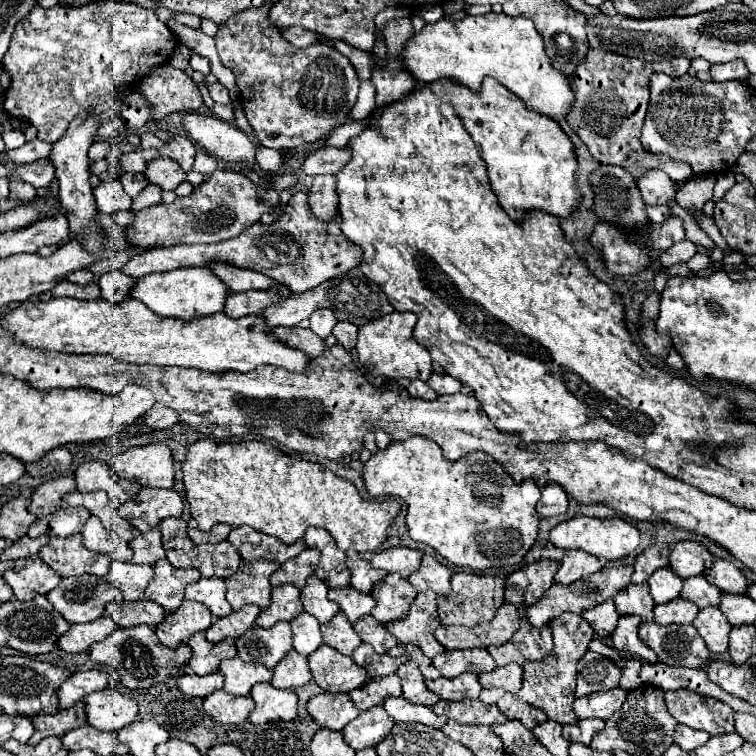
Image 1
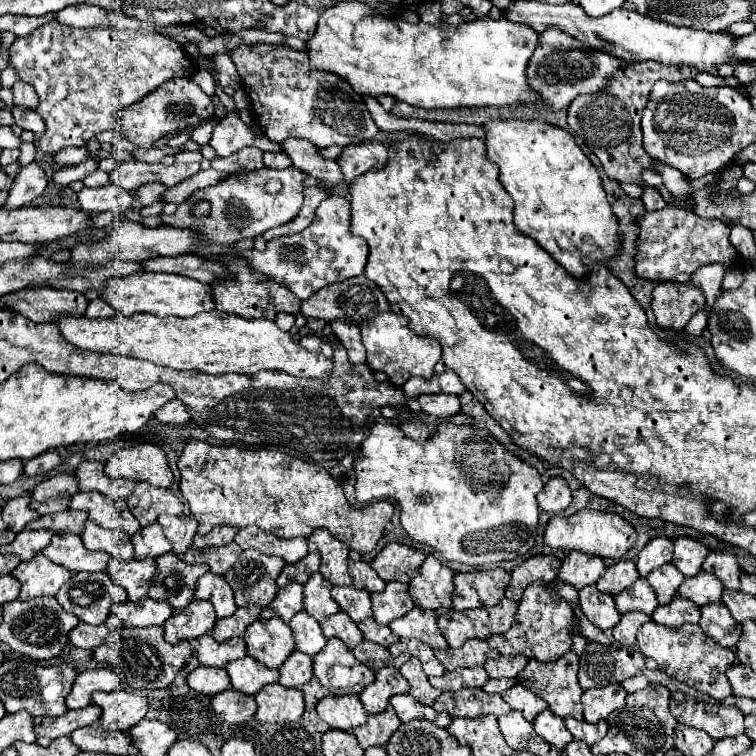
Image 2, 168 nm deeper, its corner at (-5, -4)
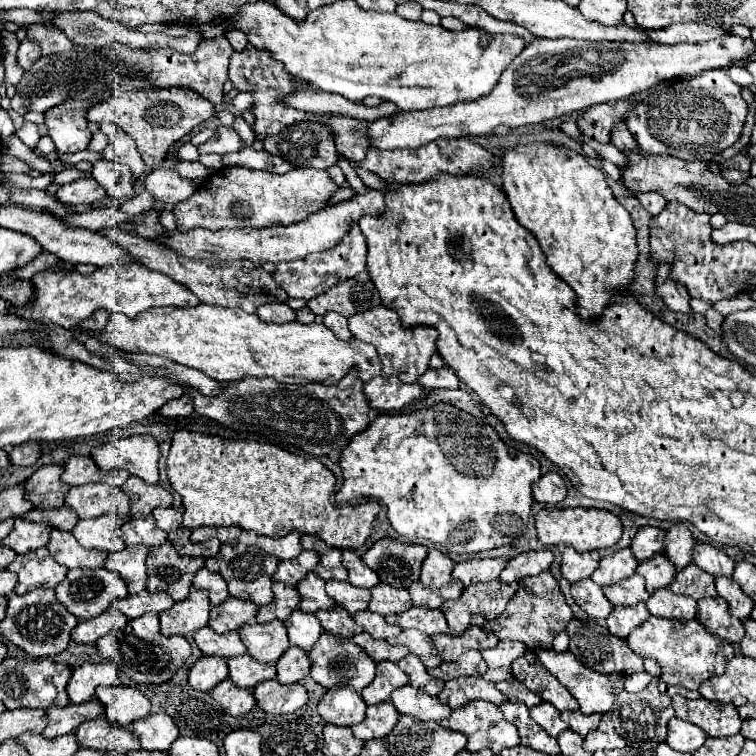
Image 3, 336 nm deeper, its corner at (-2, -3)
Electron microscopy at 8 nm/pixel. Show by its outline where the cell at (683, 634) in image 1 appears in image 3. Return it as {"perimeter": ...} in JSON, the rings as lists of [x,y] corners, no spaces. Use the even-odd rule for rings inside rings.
{"perimeter":[[[650,617],[640,627],[632,629],[626,637],[626,645],[640,657],[656,659],[662,667],[662,681],[668,685],[682,685],[686,689],[698,689],[700,683],[714,675],[722,675],[728,661],[734,657],[734,647],[710,633],[702,627],[698,619],[690,621],[674,621],[662,617]]]}

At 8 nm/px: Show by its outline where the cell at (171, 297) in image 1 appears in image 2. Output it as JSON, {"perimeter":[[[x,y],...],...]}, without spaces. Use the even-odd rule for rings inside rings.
{"perimeter":[[[143,272],[125,278],[111,278],[109,286],[101,292],[101,298],[105,298],[123,316],[133,316],[135,312],[149,312],[155,316],[191,318],[203,310],[215,310],[211,286],[193,278],[181,278],[179,274]]]}

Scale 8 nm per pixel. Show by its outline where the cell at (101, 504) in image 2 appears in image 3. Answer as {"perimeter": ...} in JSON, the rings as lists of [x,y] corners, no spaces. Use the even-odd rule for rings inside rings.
{"perimeter":[[[90,483],[72,487],[66,495],[66,505],[76,511],[80,519],[100,517],[104,513],[118,513],[122,519],[130,515],[130,499],[120,487],[106,483]]]}

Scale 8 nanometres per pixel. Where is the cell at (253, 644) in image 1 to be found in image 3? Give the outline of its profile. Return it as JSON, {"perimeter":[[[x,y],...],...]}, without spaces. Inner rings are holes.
{"perimeter":[[[282,621],[270,623],[246,623],[240,627],[240,637],[248,647],[248,653],[260,663],[276,663],[290,647],[286,627]]]}

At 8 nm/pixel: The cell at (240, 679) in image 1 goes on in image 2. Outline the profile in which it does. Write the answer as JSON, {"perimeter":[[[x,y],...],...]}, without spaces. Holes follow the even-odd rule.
{"perimeter":[[[245,656],[241,660],[233,660],[229,662],[229,666],[225,666],[231,678],[231,686],[243,694],[257,694],[263,686],[277,682],[279,672],[271,670],[267,666],[263,666],[261,662],[253,660],[251,656]]]}

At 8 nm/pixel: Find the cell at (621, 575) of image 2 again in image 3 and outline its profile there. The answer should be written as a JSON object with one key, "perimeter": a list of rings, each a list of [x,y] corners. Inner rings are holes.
{"perimeter":[[[620,549],[600,559],[598,569],[594,571],[594,581],[600,587],[612,585],[624,577],[630,577],[636,571],[636,567],[638,567],[638,561],[634,559],[634,553],[630,549]]]}

